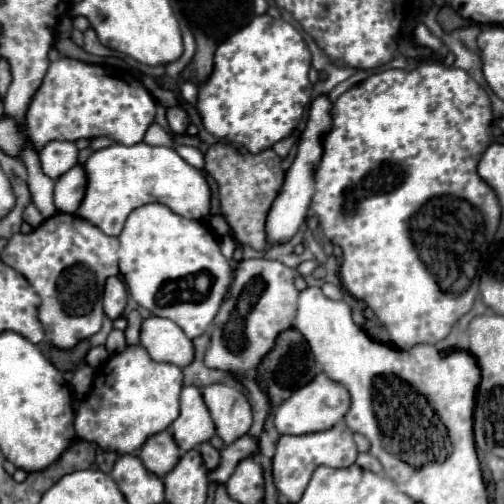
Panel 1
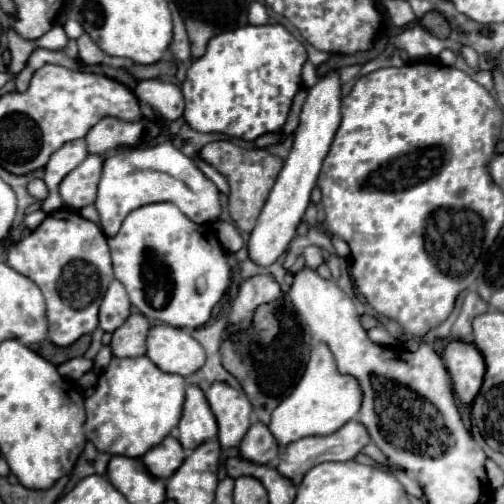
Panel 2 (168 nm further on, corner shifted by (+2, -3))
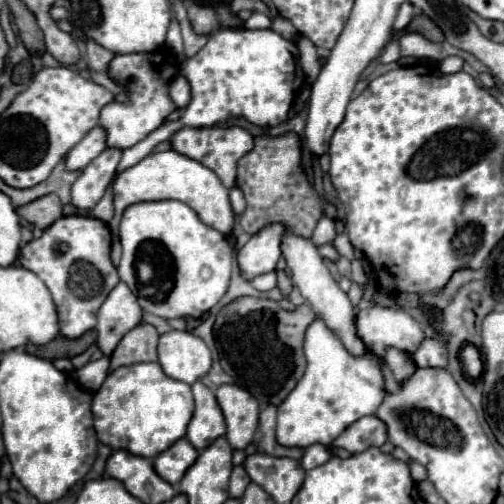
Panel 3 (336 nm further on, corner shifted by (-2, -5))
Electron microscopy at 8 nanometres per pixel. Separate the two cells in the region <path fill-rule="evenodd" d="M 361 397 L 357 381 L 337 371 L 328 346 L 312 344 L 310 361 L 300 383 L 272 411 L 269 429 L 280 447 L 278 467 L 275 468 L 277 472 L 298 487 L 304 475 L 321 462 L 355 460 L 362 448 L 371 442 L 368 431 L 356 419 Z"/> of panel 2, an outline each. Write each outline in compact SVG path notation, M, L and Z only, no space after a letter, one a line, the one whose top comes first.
M312 344L310 361L303 371L300 383L293 388L291 395L284 398L272 411L270 432L279 447L308 436L327 436L333 434L346 422L355 419L361 405L360 385L352 376L337 371L332 352L326 344Z
M352 419L346 422L344 426L339 430L328 434L327 436L308 436L299 438L293 442L290 442L286 447L279 449L279 459L277 472L279 472L284 478L292 481L296 487L300 485L300 482L304 479L304 475L310 471L310 469L321 462L349 462L355 460L357 455L361 453L362 448L369 444L370 436L368 431L365 431L364 425L357 422L357 419Z

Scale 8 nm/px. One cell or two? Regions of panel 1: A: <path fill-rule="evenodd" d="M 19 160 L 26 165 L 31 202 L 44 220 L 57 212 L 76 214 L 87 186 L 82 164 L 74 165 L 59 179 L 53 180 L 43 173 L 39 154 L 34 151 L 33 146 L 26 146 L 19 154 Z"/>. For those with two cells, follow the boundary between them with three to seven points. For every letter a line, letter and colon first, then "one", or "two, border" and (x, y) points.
A: two, border (55, 180), (52, 197), (57, 211)

